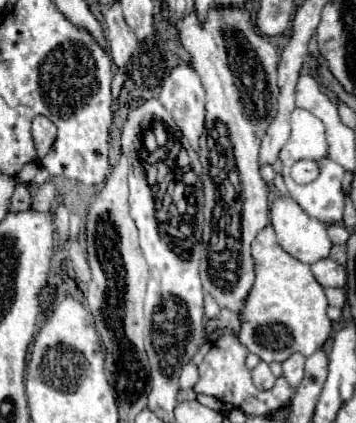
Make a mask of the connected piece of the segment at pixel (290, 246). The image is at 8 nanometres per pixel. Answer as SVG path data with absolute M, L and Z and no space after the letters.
M277 197L271 205L271 225L275 227L277 233L277 243L295 259L299 259L301 263L313 265L321 259L329 257L329 251L333 247L329 235L327 235L327 225L319 223L319 219L311 219L307 213L303 213L303 209L291 199L291 197Z

